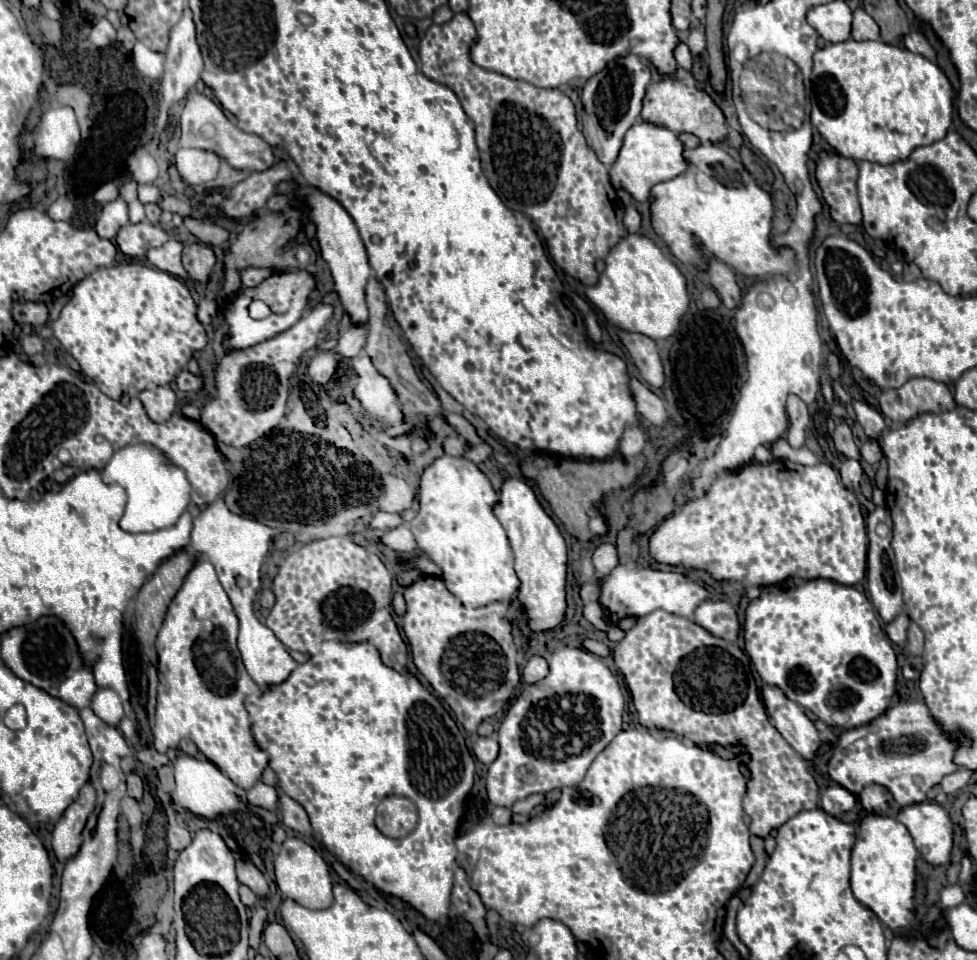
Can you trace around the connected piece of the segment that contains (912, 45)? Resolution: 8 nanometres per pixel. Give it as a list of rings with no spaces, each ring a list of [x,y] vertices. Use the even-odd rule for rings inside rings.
[[[910,32],[904,36],[904,46],[914,52],[914,54],[920,54],[924,58],[928,58],[930,62],[936,62],[936,52],[934,48],[928,44],[928,40],[924,38],[924,34],[920,32]]]

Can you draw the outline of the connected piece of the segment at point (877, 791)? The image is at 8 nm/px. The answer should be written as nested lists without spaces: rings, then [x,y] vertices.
[[[866,786],[860,792],[860,804],[870,814],[886,814],[892,808],[892,796],[884,786]]]

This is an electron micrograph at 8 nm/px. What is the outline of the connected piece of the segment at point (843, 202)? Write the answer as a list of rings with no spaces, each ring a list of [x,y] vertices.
[[[820,154],[816,178],[822,188],[824,200],[830,206],[830,214],[836,222],[860,224],[860,204],[856,196],[856,162],[838,154]]]

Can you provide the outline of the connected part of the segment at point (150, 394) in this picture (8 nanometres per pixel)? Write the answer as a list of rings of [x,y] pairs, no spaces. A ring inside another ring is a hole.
[[[150,386],[138,398],[154,422],[166,422],[176,408],[176,394],[170,386]]]

